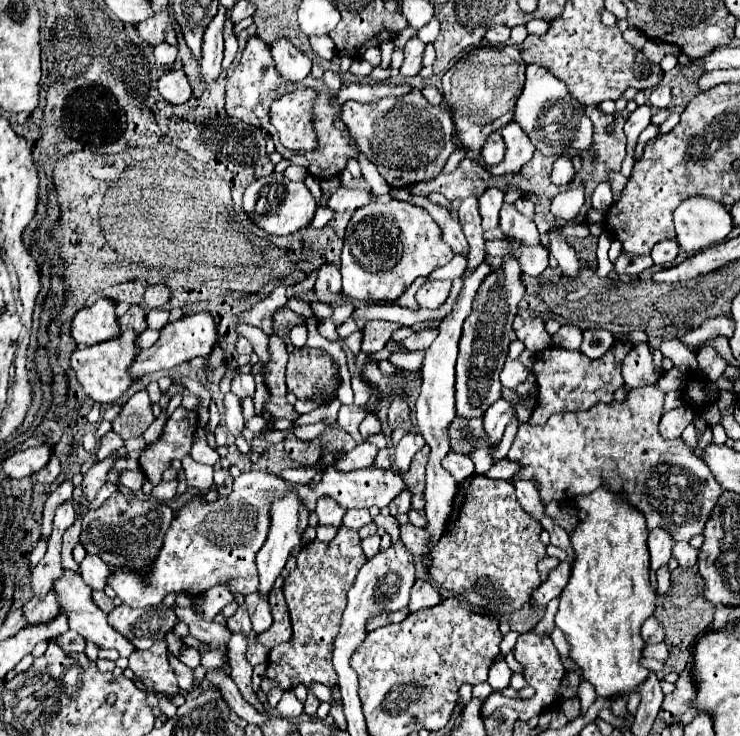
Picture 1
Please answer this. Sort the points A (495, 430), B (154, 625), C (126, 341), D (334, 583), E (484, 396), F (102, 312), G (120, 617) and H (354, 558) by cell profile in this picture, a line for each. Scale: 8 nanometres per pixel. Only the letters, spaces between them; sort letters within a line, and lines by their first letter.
A
B G
C
D H
E
F

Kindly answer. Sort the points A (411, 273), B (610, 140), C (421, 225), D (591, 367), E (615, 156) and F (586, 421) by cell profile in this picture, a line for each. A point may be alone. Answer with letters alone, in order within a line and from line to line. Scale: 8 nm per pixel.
A C
B E
D
F

